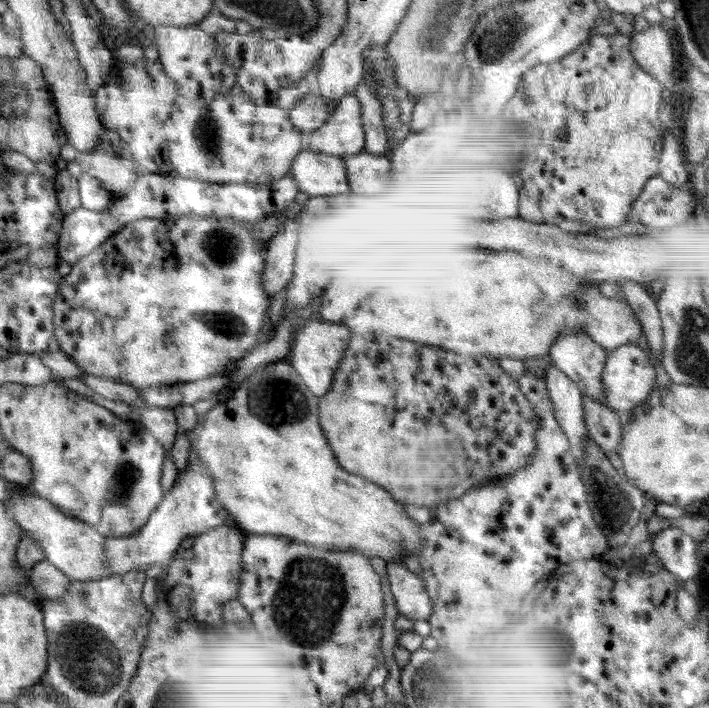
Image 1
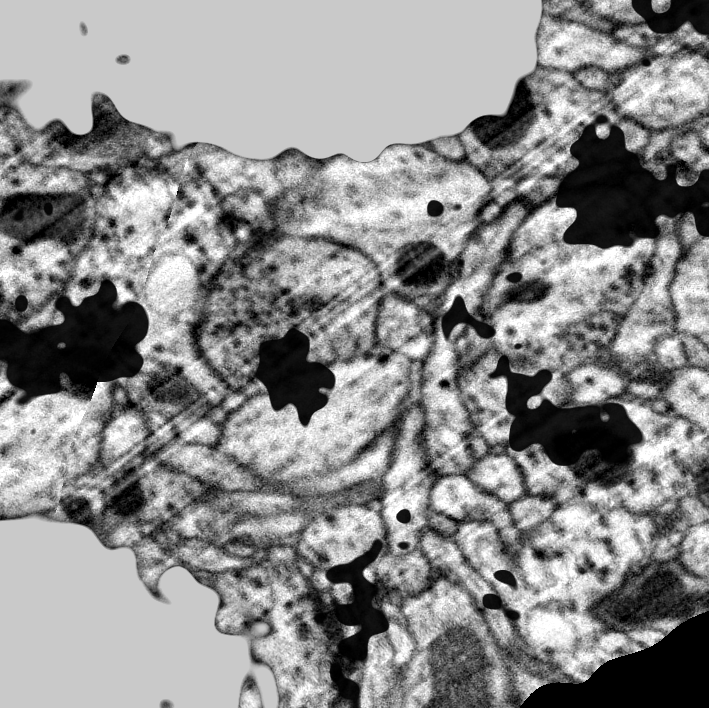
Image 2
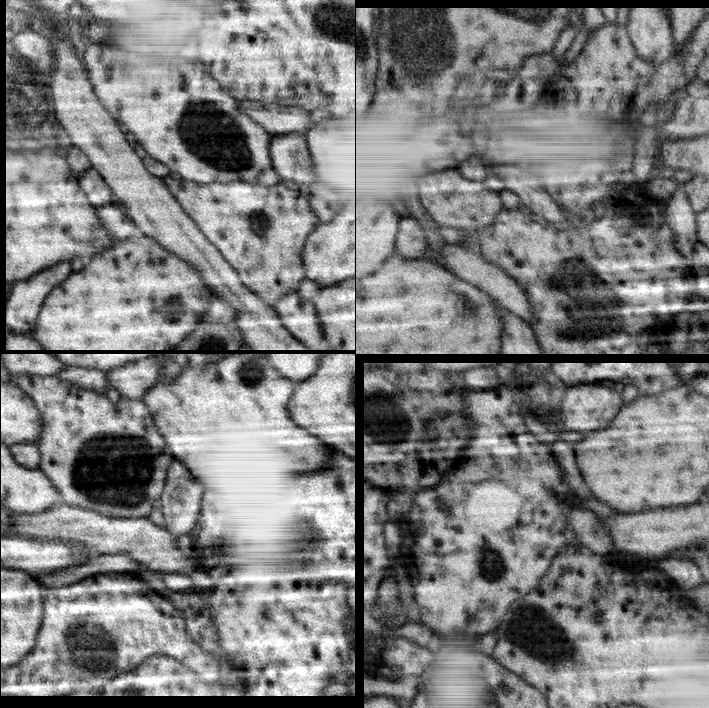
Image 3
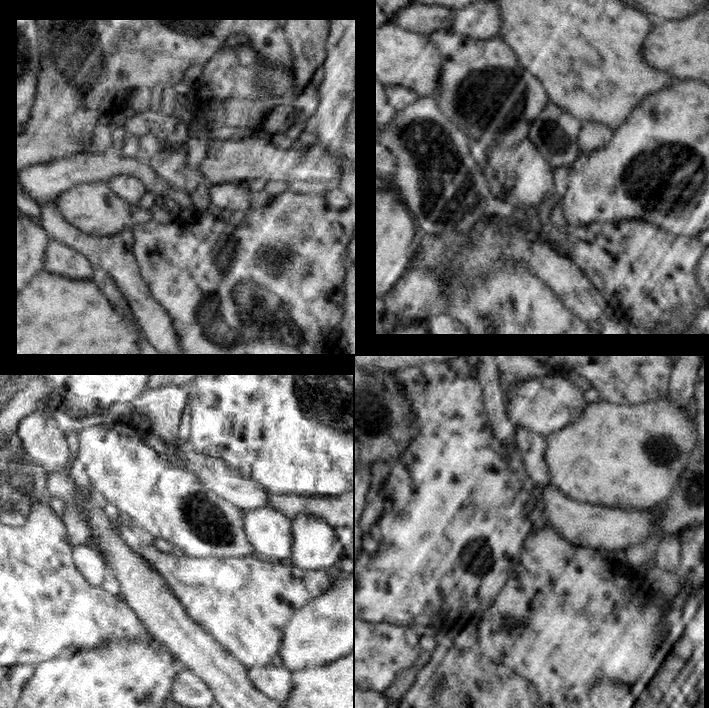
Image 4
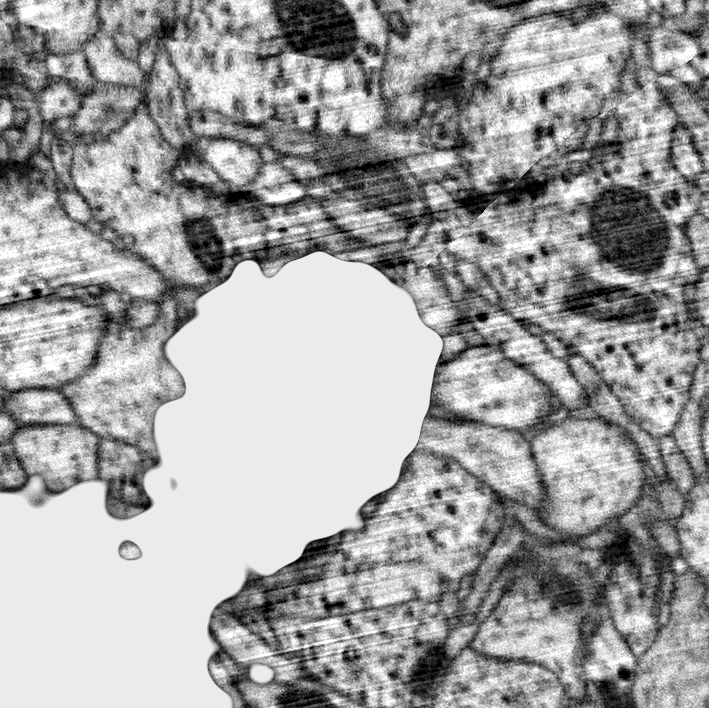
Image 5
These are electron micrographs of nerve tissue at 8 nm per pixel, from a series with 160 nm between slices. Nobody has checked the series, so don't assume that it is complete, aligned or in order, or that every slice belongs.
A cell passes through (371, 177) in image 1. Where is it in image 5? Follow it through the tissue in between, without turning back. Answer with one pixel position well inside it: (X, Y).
(275, 186)

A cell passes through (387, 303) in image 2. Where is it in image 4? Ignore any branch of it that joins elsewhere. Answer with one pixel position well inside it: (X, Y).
(277, 682)

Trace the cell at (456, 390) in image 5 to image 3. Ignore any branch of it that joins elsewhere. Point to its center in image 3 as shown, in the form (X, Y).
(585, 409)

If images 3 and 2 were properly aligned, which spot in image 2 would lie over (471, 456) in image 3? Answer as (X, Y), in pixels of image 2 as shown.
(220, 315)

